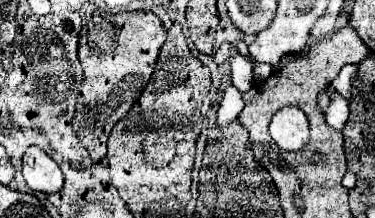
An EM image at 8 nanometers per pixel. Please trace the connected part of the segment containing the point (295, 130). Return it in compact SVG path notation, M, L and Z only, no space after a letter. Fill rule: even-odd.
M283 107L273 115L269 131L281 149L299 151L309 139L309 121L299 107Z

